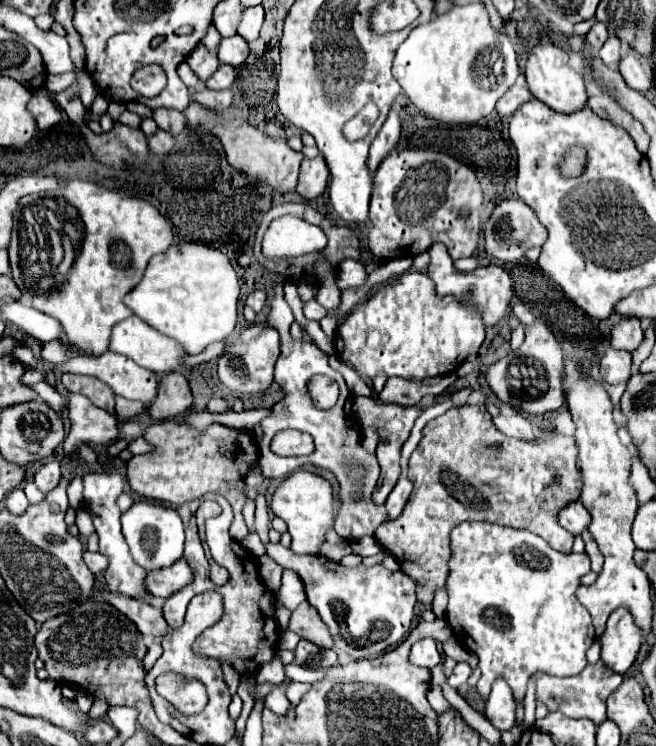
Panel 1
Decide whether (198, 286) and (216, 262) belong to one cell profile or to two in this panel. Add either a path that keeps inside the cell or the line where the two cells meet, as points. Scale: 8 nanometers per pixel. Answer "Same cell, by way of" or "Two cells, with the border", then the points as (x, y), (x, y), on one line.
Same cell, by way of (211, 276)

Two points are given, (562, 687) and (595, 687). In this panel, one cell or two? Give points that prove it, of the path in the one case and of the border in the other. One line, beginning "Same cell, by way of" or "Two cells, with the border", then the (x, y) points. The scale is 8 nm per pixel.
Same cell, by way of (578, 684)

